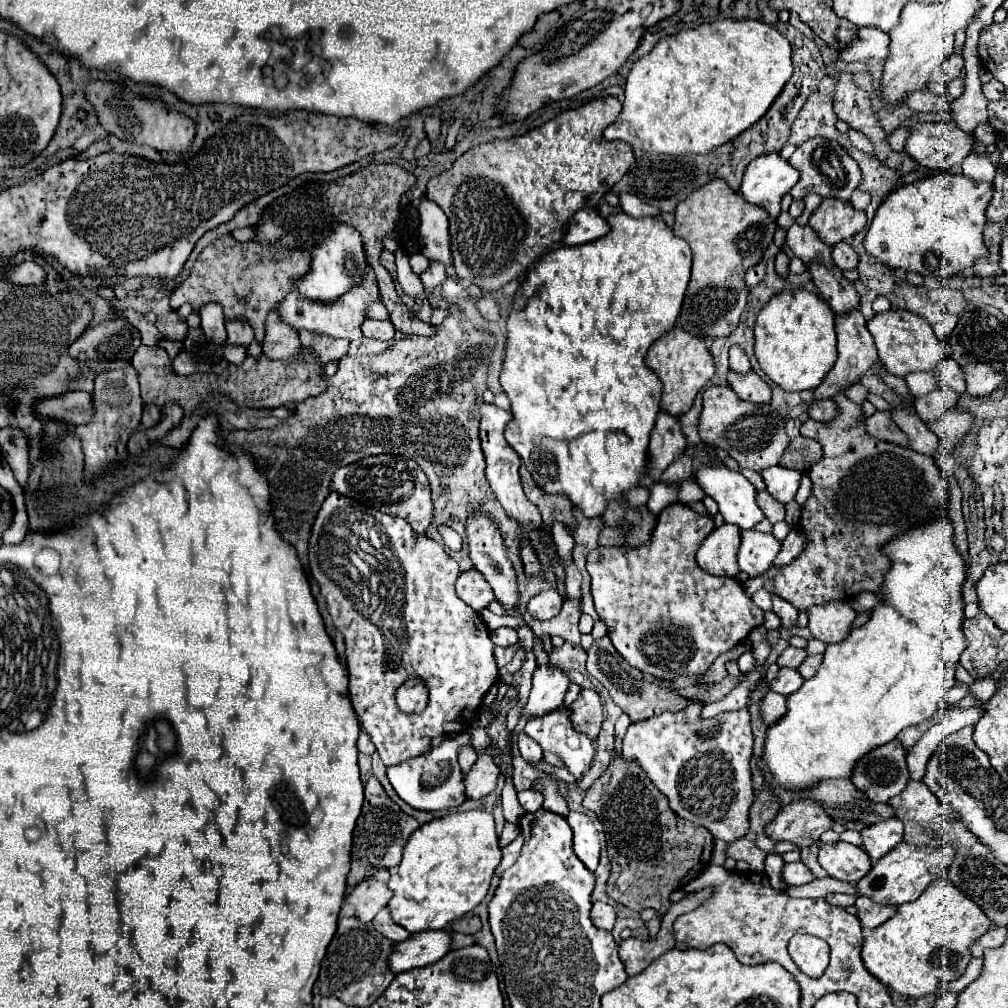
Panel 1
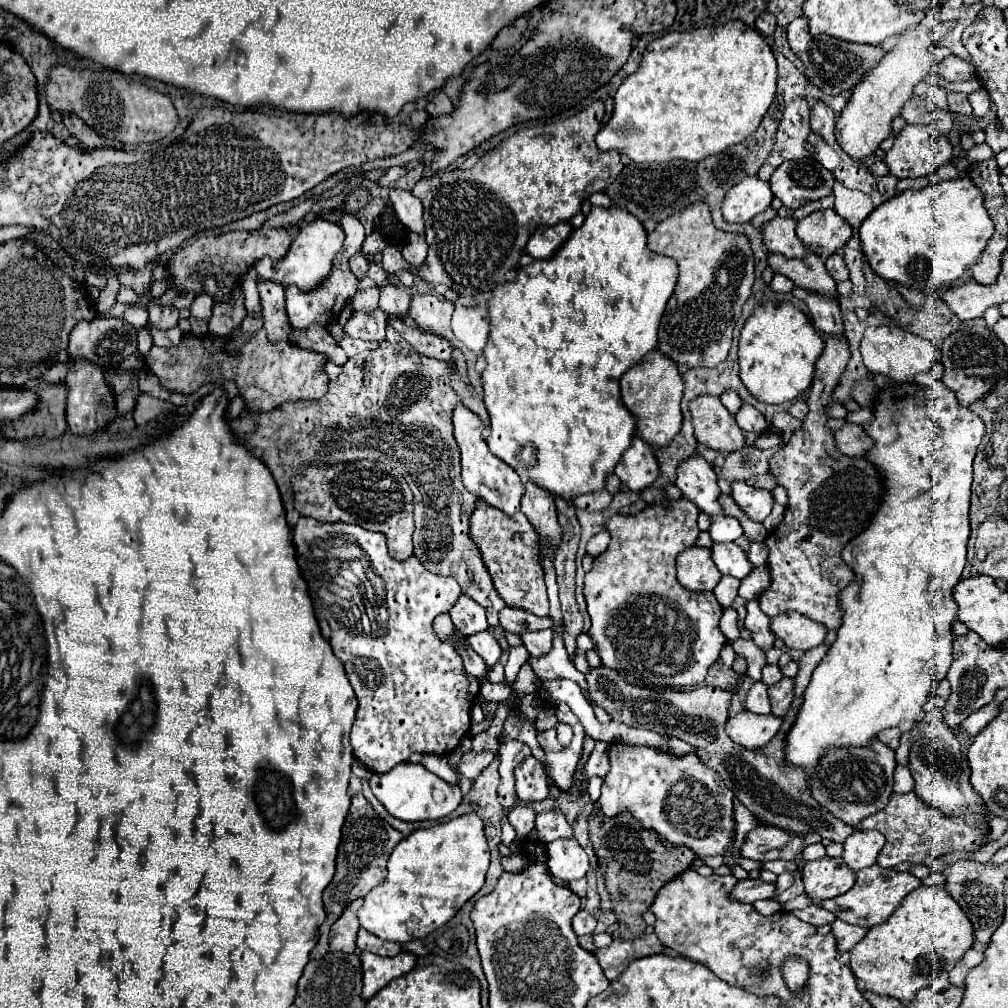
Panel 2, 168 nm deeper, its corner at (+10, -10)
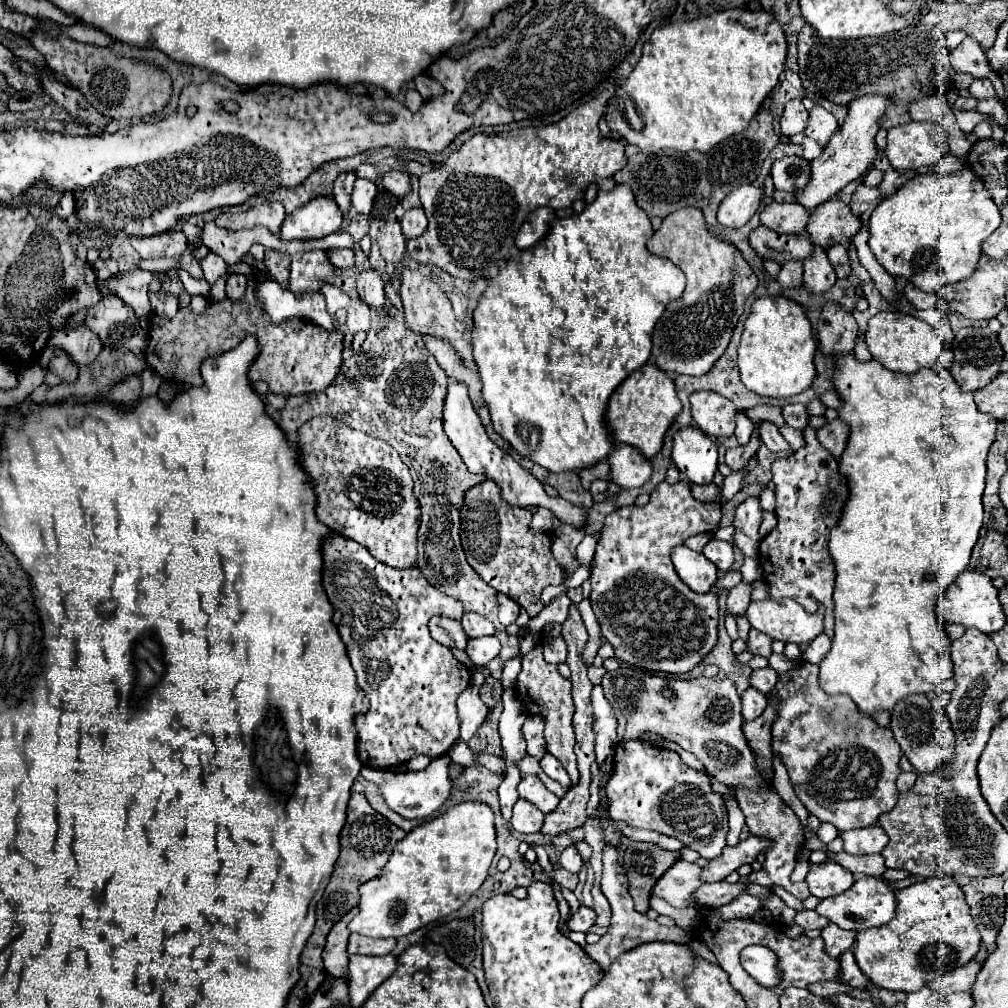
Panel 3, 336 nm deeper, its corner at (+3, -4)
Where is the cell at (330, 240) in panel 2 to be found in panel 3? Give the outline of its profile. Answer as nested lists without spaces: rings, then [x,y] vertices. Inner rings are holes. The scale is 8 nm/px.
[[[318,196],[308,204],[290,212],[282,226],[284,240],[306,240],[306,238],[324,238],[340,230],[344,216],[336,206],[334,198]]]

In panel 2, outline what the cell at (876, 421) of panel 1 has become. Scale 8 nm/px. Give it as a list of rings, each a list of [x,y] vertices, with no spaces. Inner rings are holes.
[[[845,424],[835,432],[837,448],[847,456],[865,456],[873,448],[873,438],[863,432],[859,424]]]

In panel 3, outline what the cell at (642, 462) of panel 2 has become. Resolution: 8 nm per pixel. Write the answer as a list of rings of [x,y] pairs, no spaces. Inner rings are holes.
[[[616,444],[612,454],[608,454],[610,464],[610,482],[620,488],[640,488],[652,474],[650,460],[642,458],[640,450],[634,450],[628,444]]]

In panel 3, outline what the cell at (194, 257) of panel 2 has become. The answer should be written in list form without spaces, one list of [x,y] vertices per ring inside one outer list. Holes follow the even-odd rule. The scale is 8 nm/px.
[[[272,202],[272,204],[262,204],[262,206],[252,206],[246,212],[222,212],[216,216],[216,224],[222,228],[232,228],[232,230],[240,230],[240,228],[254,228],[254,226],[266,226],[272,232],[280,232],[280,226],[286,218],[284,206],[280,202]]]

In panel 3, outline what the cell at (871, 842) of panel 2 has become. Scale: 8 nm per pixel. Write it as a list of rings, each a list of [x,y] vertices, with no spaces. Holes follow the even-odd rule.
[[[880,826],[848,830],[848,832],[842,832],[840,838],[844,840],[844,850],[854,856],[880,854],[888,844],[888,836]]]

